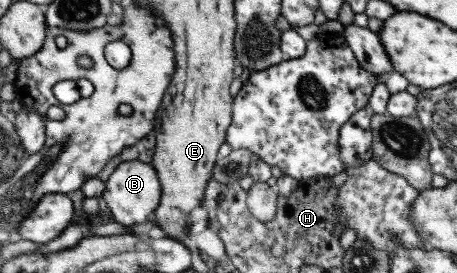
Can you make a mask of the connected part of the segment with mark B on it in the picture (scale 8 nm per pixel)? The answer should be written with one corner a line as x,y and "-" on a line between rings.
138,159
118,163
105,180
101,194
111,212
111,221
124,226
143,224
149,220
159,203
159,195
160,184
155,169
149,163
143,163

